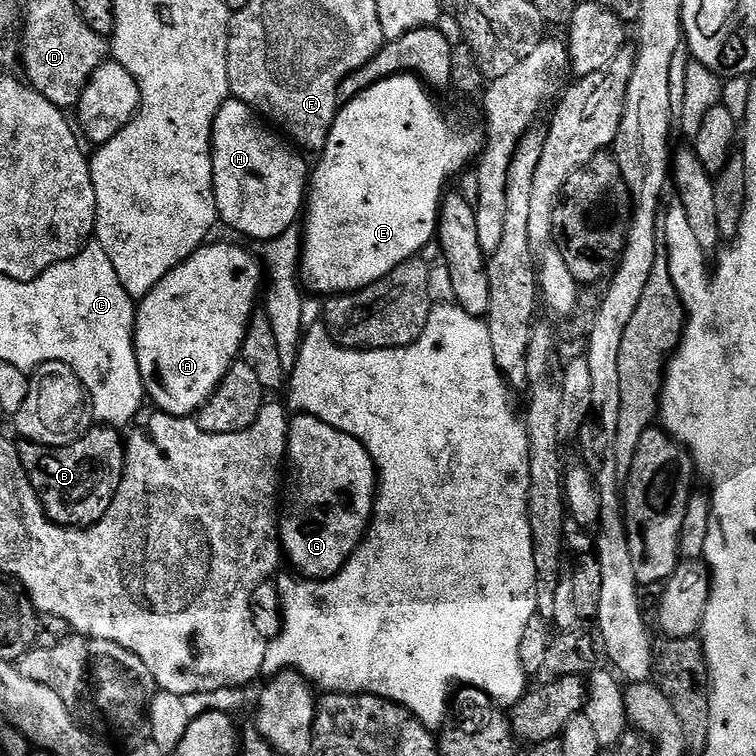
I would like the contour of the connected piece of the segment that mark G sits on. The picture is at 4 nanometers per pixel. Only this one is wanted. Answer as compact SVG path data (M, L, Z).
M296 414L288 425L286 464L292 467L292 501L288 517L279 521L280 543L301 577L327 578L335 575L360 547L374 516L374 497L378 492L378 469L362 441L340 432L313 416Z

